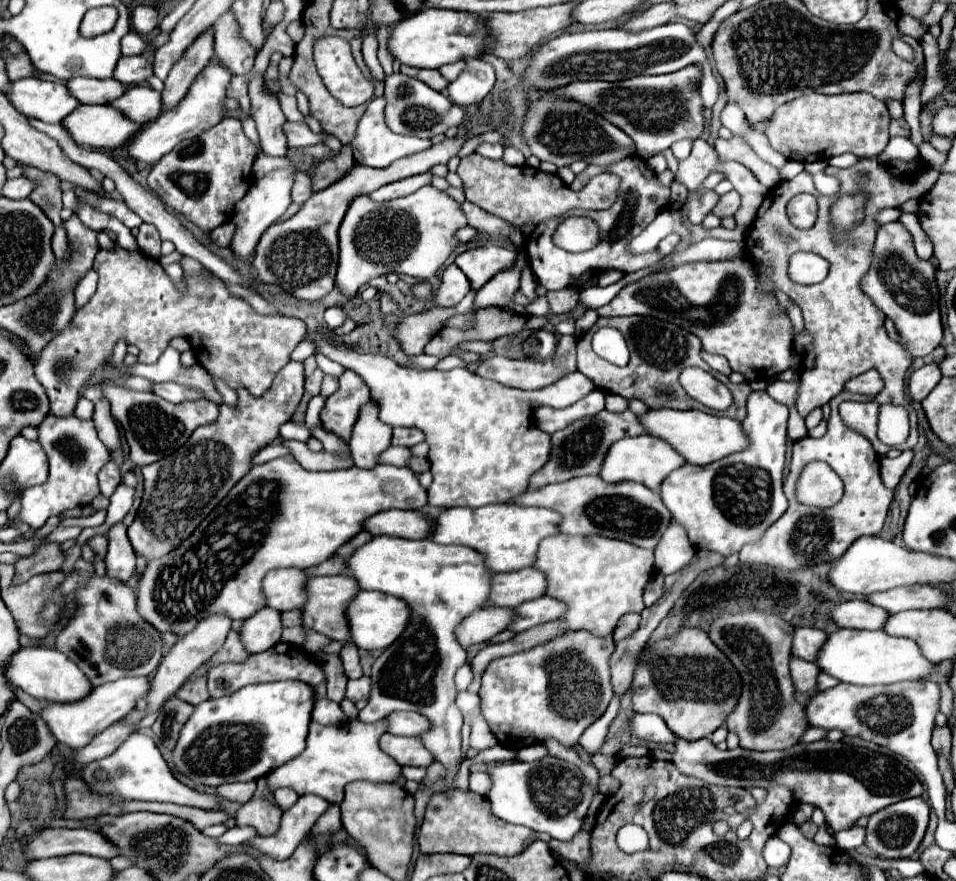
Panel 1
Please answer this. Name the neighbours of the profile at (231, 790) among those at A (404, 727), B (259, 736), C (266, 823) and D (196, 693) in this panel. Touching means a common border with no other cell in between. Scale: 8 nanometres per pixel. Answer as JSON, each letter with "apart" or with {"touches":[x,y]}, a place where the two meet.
{"A":"apart","B":{"touches":[236,781]},"C":{"touches":[248,799]},"D":"apart"}

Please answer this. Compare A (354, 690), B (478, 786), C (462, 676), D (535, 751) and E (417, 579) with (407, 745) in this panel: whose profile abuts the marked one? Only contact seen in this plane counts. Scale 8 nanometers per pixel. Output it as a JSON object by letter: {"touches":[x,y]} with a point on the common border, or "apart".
{"A":"apart","B":"apart","C":"apart","D":"apart","E":{"touches":[426,747]}}

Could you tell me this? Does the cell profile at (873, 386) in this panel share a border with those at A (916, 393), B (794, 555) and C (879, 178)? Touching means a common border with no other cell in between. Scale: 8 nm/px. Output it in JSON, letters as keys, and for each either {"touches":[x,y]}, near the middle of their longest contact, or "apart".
{"A":"apart","B":{"touches":[855,392]},"C":{"touches":[863,373]}}

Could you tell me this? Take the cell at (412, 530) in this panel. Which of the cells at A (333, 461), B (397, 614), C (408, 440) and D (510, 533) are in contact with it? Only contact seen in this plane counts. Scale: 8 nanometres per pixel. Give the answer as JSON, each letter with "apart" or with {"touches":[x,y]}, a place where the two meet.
{"A":"apart","B":"apart","C":"apart","D":{"touches":[432,529]}}

